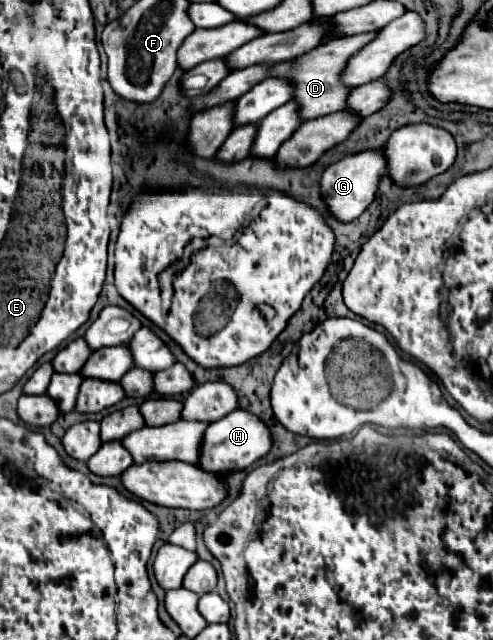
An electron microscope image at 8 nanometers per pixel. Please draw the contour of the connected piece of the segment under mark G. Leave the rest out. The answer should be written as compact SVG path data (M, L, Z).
M365 151L365 153L355 153L355 155L347 155L341 161L329 165L323 171L319 189L321 189L321 199L327 205L327 211L339 219L341 223L349 223L353 219L357 219L373 201L377 185L379 185L379 177L381 173L385 173L387 161L383 151Z

